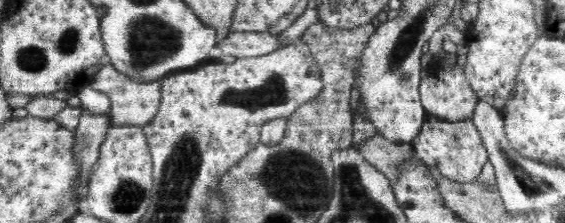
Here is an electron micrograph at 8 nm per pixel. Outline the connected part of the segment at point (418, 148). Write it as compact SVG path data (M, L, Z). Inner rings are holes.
M428 114L422 132L411 144L422 161L428 163L429 166L437 167L443 176L461 183L475 181L490 158L484 136L481 135L480 129L472 119L451 123Z

